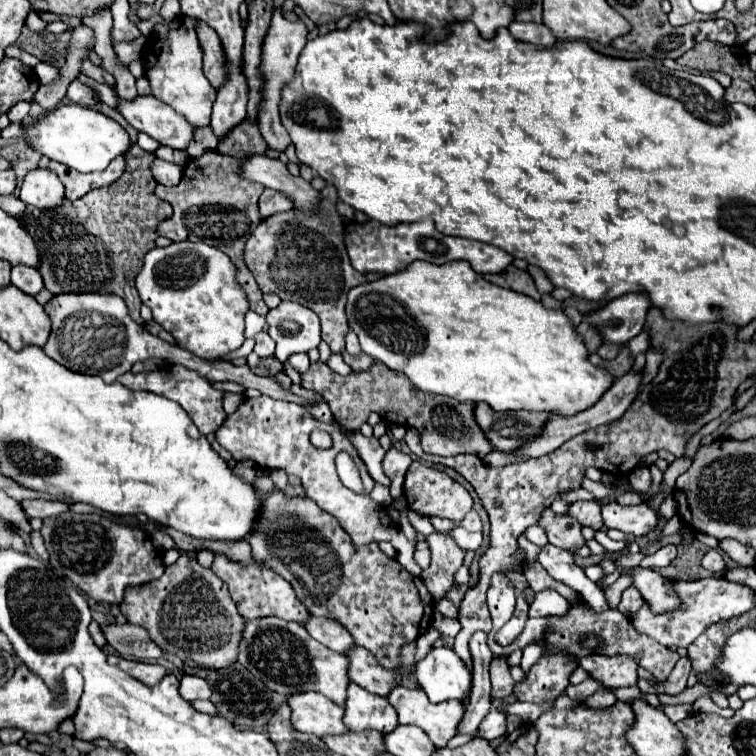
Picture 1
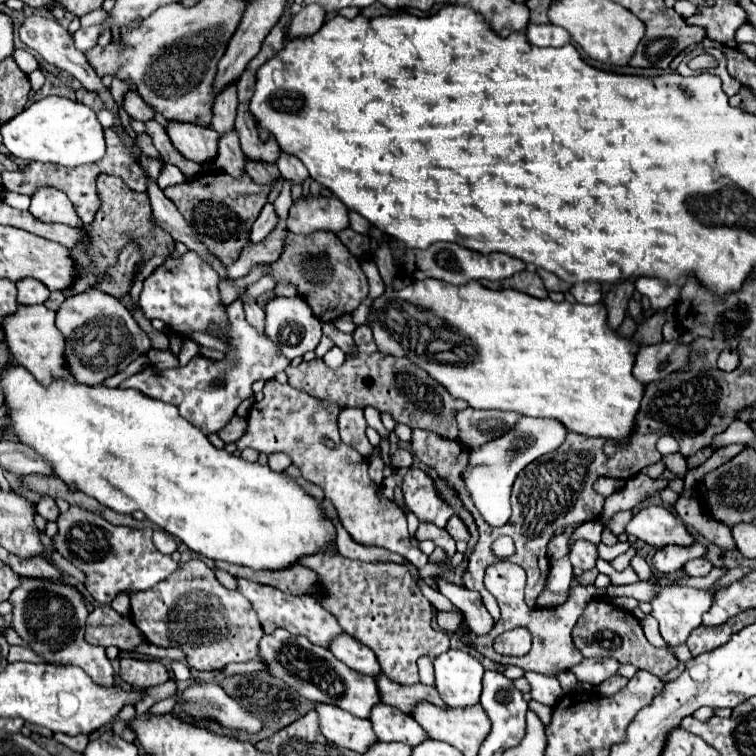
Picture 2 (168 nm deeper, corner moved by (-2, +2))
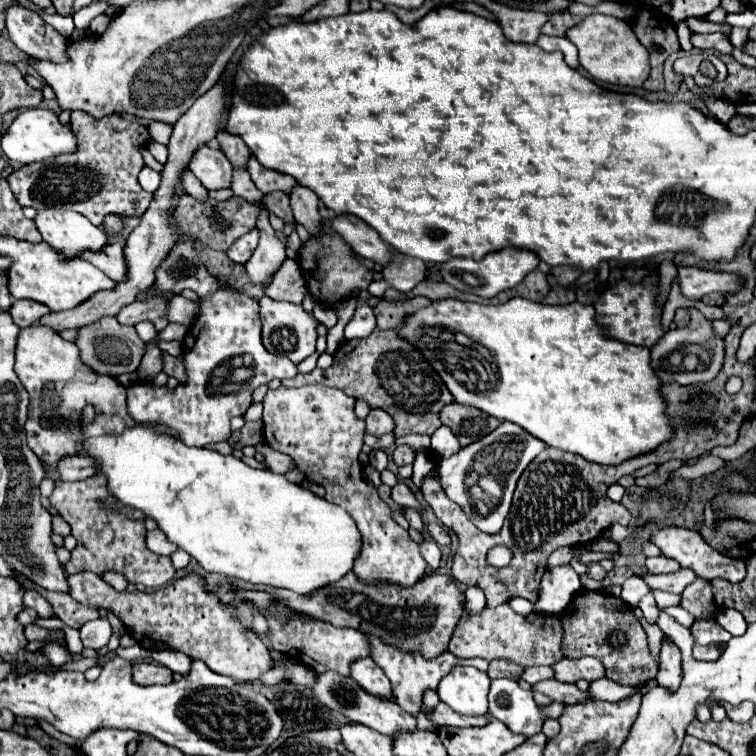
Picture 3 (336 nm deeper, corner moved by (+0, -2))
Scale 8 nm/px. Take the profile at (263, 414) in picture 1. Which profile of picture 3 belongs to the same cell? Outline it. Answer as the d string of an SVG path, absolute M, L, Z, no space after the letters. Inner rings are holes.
M322 384L300 388L268 390L264 398L264 440L270 448L292 456L296 468L326 488L326 500L334 504L346 502L346 510L362 534L362 552L356 558L354 572L366 584L416 584L426 570L420 548L410 540L408 532L390 518L388 504L378 496L376 488L362 478L358 454L364 446L366 422L354 414L352 396L340 388Z

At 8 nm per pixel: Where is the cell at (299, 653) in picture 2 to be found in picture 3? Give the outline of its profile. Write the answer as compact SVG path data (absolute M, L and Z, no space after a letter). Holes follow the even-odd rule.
M326 672L326 674L316 674L318 682L314 684L314 694L316 698L332 708L334 712L342 712L344 716L348 716L352 722L364 724L380 734L388 734L388 736L396 736L402 732L414 732L416 730L416 718L408 716L408 712L404 712L398 704L394 704L392 700L380 700L376 696L368 696L368 692L364 692L352 678L344 678L336 672Z

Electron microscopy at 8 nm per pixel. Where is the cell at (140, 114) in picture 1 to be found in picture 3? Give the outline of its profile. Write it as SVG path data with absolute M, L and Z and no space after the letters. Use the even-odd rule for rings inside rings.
M200 146L192 158L190 170L206 190L230 188L232 164L220 150L210 150L208 146Z

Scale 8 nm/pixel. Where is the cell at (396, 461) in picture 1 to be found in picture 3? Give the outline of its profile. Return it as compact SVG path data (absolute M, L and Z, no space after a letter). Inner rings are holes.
M398 446L392 454L392 460L396 462L396 466L404 466L404 464L412 464L416 458L416 450L410 446Z

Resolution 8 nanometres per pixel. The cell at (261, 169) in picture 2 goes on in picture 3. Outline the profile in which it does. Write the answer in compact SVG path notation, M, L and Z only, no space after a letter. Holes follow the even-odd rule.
M272 192L272 194L264 196L264 204L266 204L268 212L272 212L272 214L278 216L278 218L282 218L284 224L292 224L292 226L296 228L292 210L290 210L290 200L288 200L286 194L282 194L282 192Z

